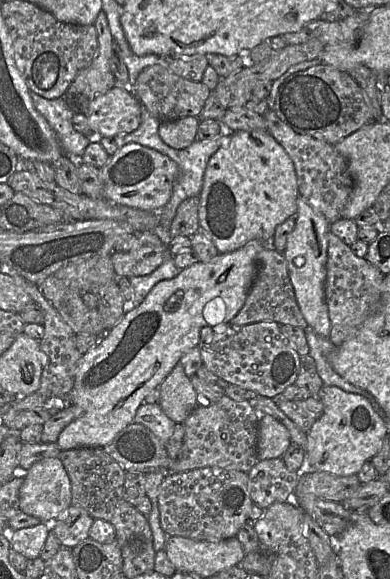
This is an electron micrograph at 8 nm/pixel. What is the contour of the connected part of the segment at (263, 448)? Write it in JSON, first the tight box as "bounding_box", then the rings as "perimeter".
{"bounding_box":[257,415,292,460],"perimeter":[[[260,415],[257,436],[259,460],[282,458],[292,444],[288,429],[271,415]]]}

